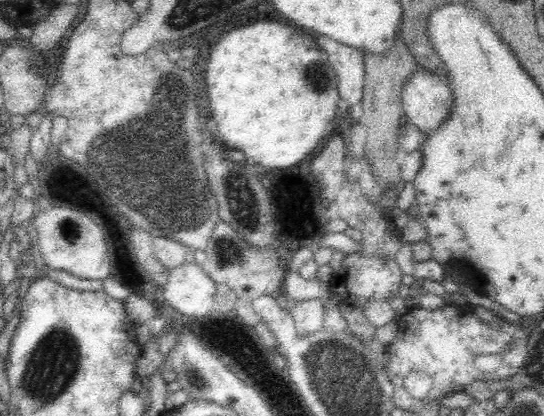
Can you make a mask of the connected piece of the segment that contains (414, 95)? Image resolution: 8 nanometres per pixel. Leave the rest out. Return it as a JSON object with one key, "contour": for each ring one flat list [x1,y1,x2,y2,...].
{"contour":[[419,68,407,77,402,88,402,112,427,136,434,134,452,112,454,93,449,82]]}

